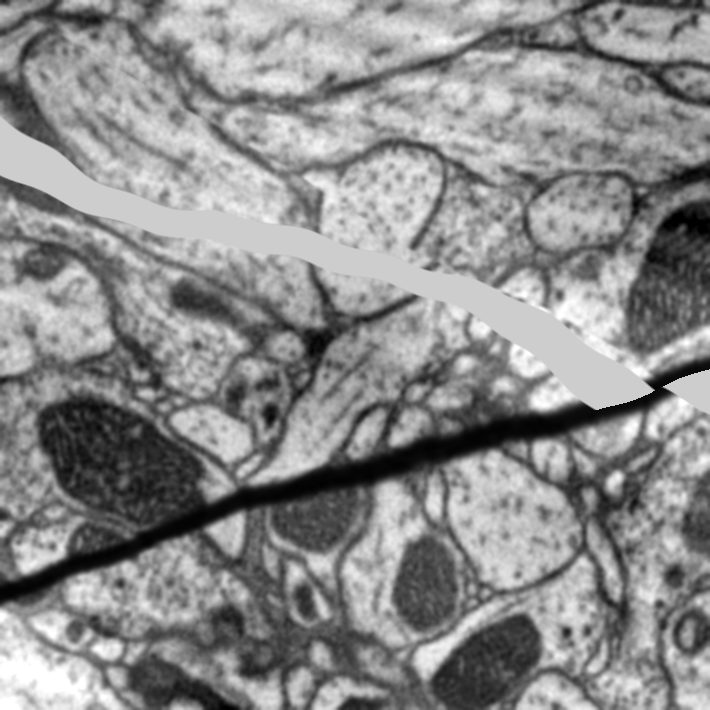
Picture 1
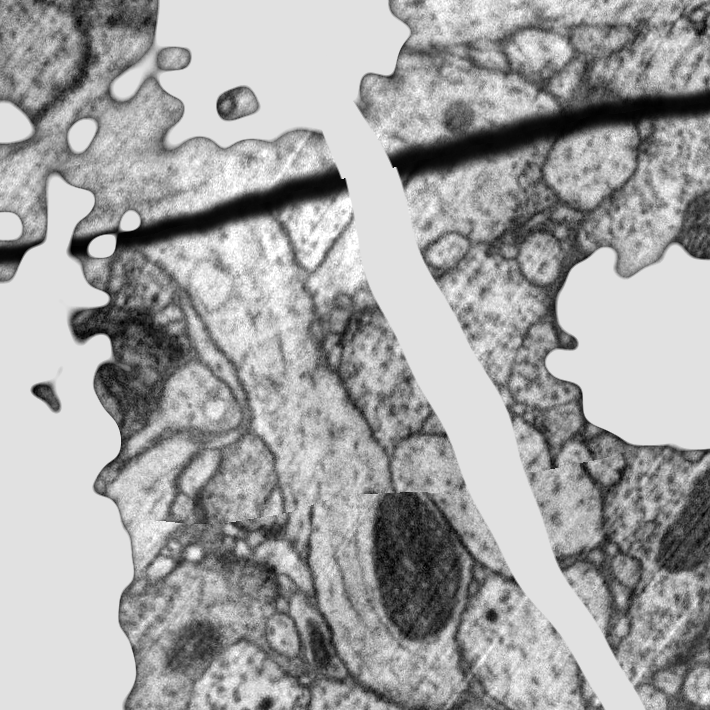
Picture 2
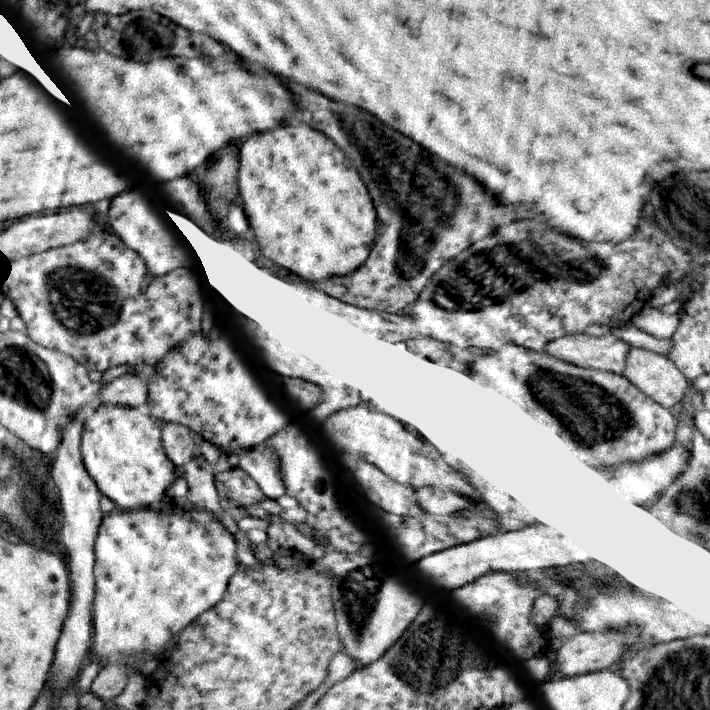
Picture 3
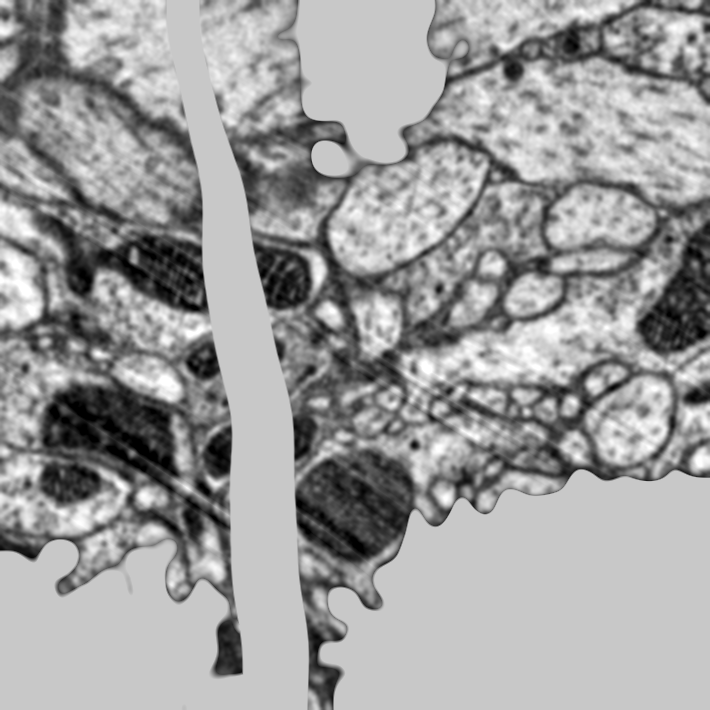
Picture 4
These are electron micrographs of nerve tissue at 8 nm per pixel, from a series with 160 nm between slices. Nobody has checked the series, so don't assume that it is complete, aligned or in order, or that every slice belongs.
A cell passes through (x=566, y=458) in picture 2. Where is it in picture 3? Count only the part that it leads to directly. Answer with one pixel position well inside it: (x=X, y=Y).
(x=178, y=447)

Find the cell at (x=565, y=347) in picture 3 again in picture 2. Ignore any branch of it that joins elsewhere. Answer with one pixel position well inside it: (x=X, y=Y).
(x=196, y=398)

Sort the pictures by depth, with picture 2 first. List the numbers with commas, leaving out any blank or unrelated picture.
2, 1, 4, 3

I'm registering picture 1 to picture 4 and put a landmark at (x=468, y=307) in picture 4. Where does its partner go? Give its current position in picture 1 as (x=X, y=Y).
(x=468, y=356)

